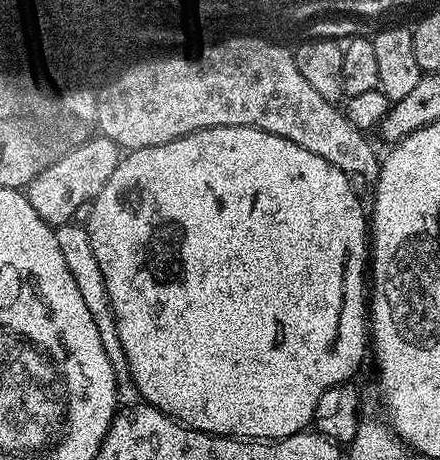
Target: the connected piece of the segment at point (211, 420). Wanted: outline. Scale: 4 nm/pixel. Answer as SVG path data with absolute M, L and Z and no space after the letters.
M223 126L222 128L208 128L187 134L183 138L175 138L171 142L163 142L159 146L147 146L146 148L134 148L128 154L122 155L121 161L115 166L115 174L107 178L107 186L99 190L99 194L91 201L88 209L89 237L91 248L95 250L95 258L99 258L99 270L103 270L103 282L107 282L107 294L111 302L111 310L117 327L117 343L123 346L125 366L128 379L137 387L140 399L146 404L155 406L163 414L167 414L178 424L187 428L194 428L197 432L209 432L213 436L232 436L242 440L286 440L288 436L294 436L297 432L306 431L310 427L315 406L319 398L329 388L336 384L352 381L361 359L367 356L367 257L371 252L371 240L367 235L367 212L361 209L362 197L351 190L347 173L339 170L334 164L323 162L319 154L311 154L311 150L303 150L303 146L295 146L287 138L279 138L270 132L264 132L258 128L244 128L243 126Z

